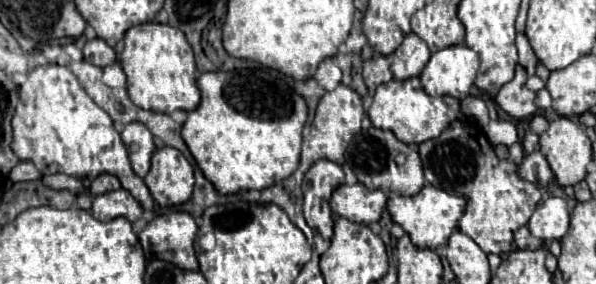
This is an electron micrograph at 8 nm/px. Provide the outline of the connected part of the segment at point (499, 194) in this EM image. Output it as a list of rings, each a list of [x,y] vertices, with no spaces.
[[[453,121],[449,129],[445,129],[441,133],[439,139],[431,139],[425,141],[423,145],[419,145],[419,155],[423,161],[423,171],[425,171],[425,181],[433,187],[443,187],[449,193],[461,193],[467,199],[467,209],[463,213],[463,217],[459,219],[459,231],[469,235],[485,253],[509,253],[511,251],[511,243],[513,243],[513,233],[525,225],[531,217],[531,213],[535,211],[535,207],[541,201],[541,189],[535,183],[523,181],[517,175],[517,169],[511,161],[501,161],[497,159],[493,145],[489,143],[487,135],[483,133],[483,129],[475,123],[475,129],[467,123],[467,121]]]

